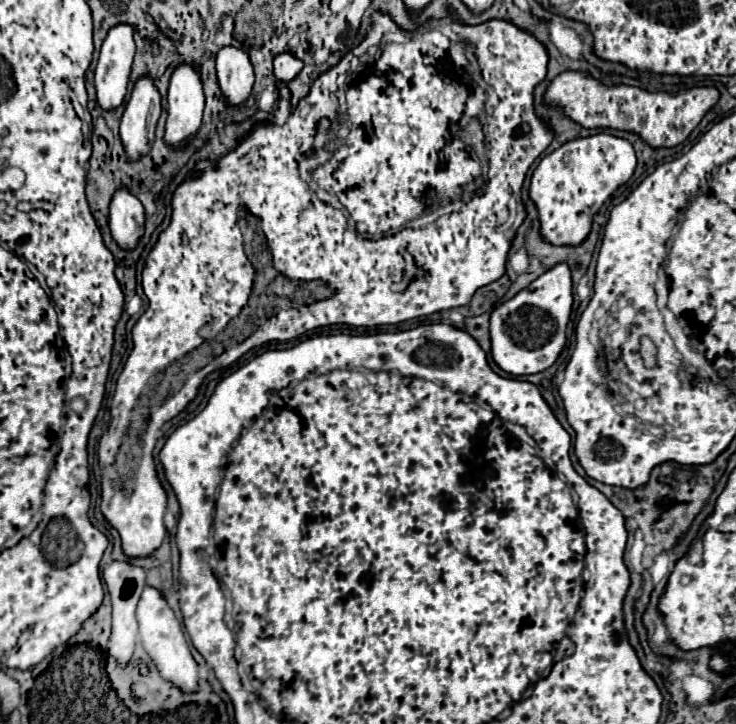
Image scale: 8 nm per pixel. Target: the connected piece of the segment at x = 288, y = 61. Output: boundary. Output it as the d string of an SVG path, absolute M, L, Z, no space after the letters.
M285 52L285 54L279 54L275 60L273 60L273 72L275 72L275 78L277 82L283 86L287 86L303 68L303 62L297 60L293 54Z

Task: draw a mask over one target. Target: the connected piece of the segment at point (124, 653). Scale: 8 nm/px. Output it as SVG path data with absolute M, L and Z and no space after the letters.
M109 562L109 566L103 570L103 580L107 584L107 590L109 590L109 596L111 596L111 604L113 604L113 630L111 630L111 638L109 638L107 650L117 660L117 664L121 668L125 668L125 666L129 666L131 656L135 652L135 644L137 644L135 610L137 610L137 602L141 598L141 592L145 588L145 572L141 568L135 568L129 562Z

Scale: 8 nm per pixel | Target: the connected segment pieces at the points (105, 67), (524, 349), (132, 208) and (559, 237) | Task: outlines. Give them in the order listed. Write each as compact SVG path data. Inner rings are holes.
M129 24L111 28L95 68L97 102L103 110L117 110L125 102L133 54L133 28Z
M557 264L511 300L499 304L491 312L491 354L497 366L513 376L537 374L553 366L567 342L565 330L571 308L573 286L567 264Z
M125 188L117 190L111 200L109 228L115 244L123 250L135 250L145 232L143 204Z
M595 134L577 138L547 154L531 176L529 198L539 212L539 232L553 246L579 246L591 232L593 216L635 172L635 150L625 138Z

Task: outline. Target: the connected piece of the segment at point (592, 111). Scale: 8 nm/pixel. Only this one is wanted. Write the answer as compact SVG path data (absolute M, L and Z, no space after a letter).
M563 72L559 74L547 88L543 102L547 106L557 106L563 114L581 124L583 128L613 128L635 132L641 136L645 144L651 148L673 148L687 140L693 128L701 122L707 110L719 100L719 92L715 88L691 88L679 94L649 94L635 86L603 86L597 80L583 76L581 72Z

